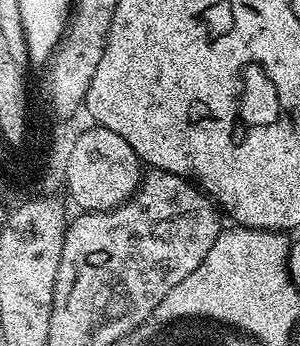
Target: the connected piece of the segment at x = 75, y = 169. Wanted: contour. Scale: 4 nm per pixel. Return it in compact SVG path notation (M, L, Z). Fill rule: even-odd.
M95 124L93 129L84 131L73 144L64 189L66 193L70 192L70 197L79 205L79 210L115 209L137 189L143 172L143 162L138 160L136 151L128 147L125 139L120 139L116 131L108 131L104 126Z

